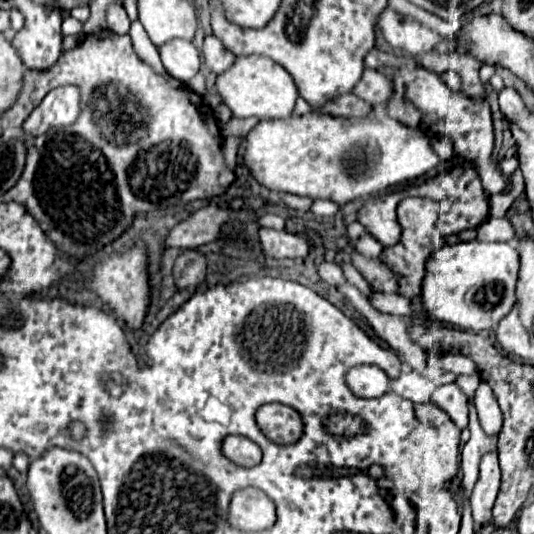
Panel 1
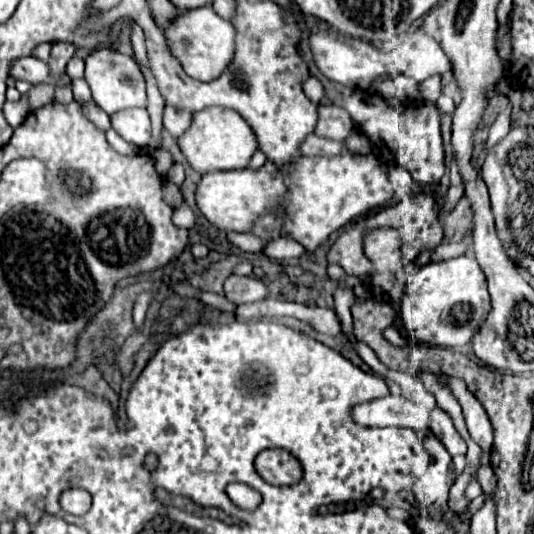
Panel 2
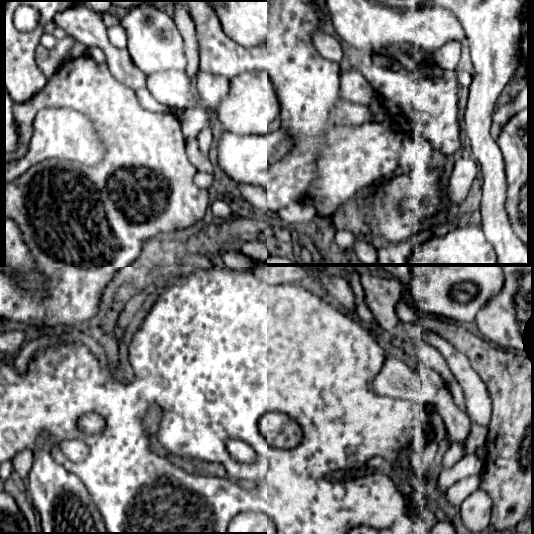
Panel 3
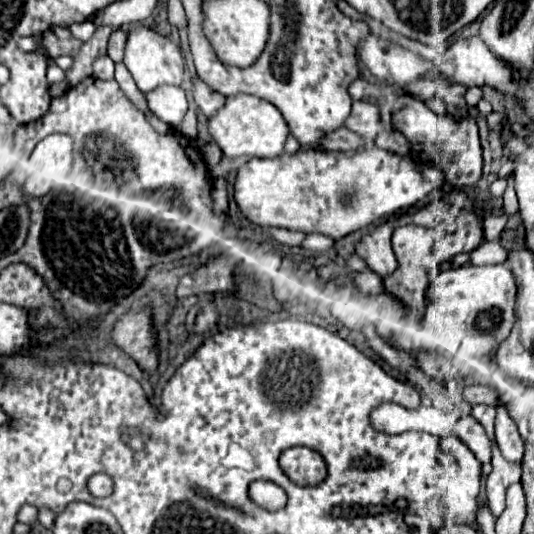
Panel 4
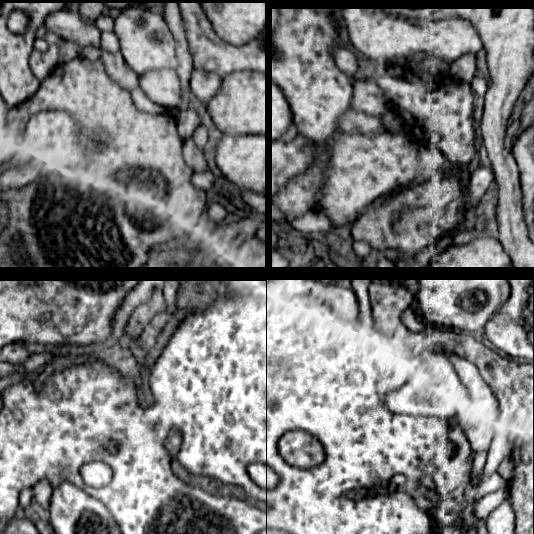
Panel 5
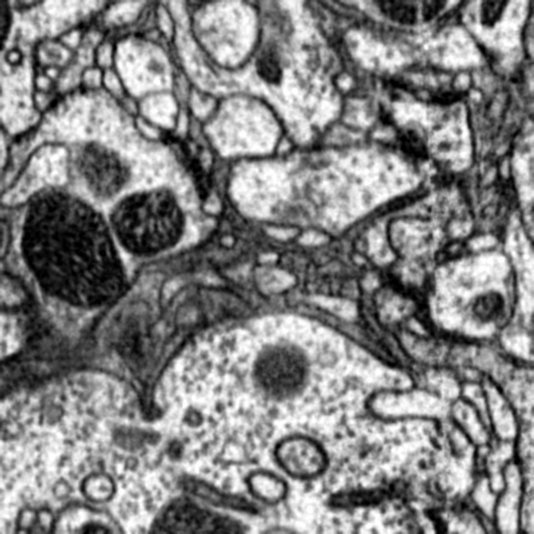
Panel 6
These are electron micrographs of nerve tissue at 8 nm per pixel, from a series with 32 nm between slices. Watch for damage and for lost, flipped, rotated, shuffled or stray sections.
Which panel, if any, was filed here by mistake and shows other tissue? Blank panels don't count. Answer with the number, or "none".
none

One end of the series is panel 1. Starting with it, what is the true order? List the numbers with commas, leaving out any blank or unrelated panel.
1, 4, 6, 2, 5, 3

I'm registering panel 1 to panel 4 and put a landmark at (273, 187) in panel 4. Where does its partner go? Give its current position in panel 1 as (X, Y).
(281, 151)

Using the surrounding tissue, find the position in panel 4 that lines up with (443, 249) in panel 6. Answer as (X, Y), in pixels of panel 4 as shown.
(444, 261)

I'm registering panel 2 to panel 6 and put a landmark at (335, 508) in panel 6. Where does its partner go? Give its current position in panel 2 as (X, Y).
(312, 518)

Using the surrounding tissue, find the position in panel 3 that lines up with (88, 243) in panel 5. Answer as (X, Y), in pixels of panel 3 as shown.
(78, 234)

